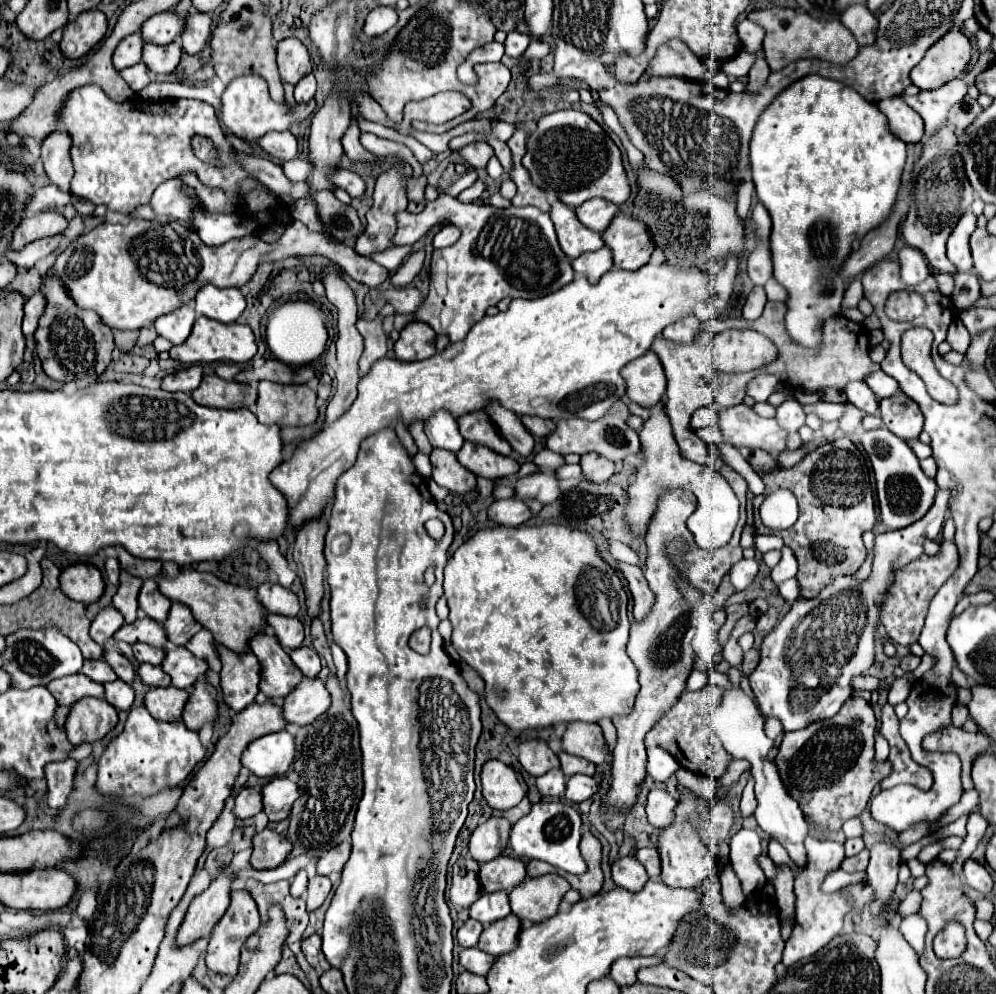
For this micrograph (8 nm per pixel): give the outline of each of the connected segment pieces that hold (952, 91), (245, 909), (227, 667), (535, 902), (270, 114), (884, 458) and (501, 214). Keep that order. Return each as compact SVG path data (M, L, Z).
M954 79L950 83L946 83L944 87L940 89L934 89L934 91L920 91L918 95L900 95L914 111L920 113L920 117L924 119L926 123L926 133L924 133L924 139L930 137L942 123L946 123L946 117L948 117L948 111L954 103L962 101L964 95L966 95L966 81L960 79Z
M246 889L240 891L232 891L230 893L230 907L226 909L224 917L218 921L218 925L214 925L212 929L212 937L208 941L208 949L206 949L206 965L208 969L222 973L222 975L230 975L234 977L238 973L238 963L240 963L240 949L244 945L244 941L258 929L260 925L260 915L258 915L258 907L252 899L252 895Z
M218 647L222 671L220 671L220 687L224 693L224 703L242 711L254 703L260 683L260 663L254 653L234 653L226 647Z
M560 875L534 877L514 887L510 893L510 907L518 919L538 923L556 915L566 891L570 891L570 883Z
M246 75L246 77L236 77L228 83L226 91L222 93L222 121L224 125L238 137L244 137L246 141L254 143L258 137L262 137L268 131L286 131L292 121L296 119L308 119L312 115L310 107L300 105L296 109L290 109L288 103L276 103L268 95L266 81L256 75Z
M886 427L864 431L860 435L860 443L872 461L876 487L878 487L882 523L888 529L902 529L902 527L908 527L914 521L922 519L934 503L938 485L936 485L936 479L924 475L924 471L920 469L918 457L908 447L908 443L902 441L900 437L896 437L894 433L890 433Z
M424 175L418 179L406 177L406 197L408 201L424 203L424 211L418 215L408 211L396 215L396 245L412 245L428 233L434 221L448 221L460 229L460 239L452 247L434 251L430 261L430 293L414 315L414 319L428 323L438 335L448 335L450 341L462 341L470 327L484 317L486 309L500 299L536 299L562 289L574 279L574 269L556 241L550 215L536 207L510 205L508 209L498 209L476 203L464 205L442 193L436 201L426 201Z

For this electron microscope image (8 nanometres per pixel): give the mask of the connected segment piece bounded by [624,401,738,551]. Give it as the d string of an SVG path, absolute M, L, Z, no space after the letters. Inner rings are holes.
M662 401L652 407L650 419L644 421L644 427L640 431L640 441L644 451L644 465L636 469L634 479L628 487L628 499L626 499L626 511L624 511L626 529L630 529L636 537L644 537L648 523L652 521L652 515L656 511L656 503L660 495L672 489L684 489L694 493L698 499L698 507L688 519L688 529L692 531L696 545L704 551L714 551L726 545L738 521L738 499L730 489L728 481L720 473L716 473L714 469L702 467L698 463L686 461L678 453L678 443L672 435L672 427Z

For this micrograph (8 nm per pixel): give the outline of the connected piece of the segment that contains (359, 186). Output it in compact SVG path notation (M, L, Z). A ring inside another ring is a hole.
M338 169L338 171L334 171L332 181L334 181L340 189L344 189L352 199L362 197L362 195L366 193L366 183L362 181L360 175L356 175L356 173L352 173L352 171Z

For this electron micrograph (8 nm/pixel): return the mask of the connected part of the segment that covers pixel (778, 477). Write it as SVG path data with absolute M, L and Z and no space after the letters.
M836 439L832 443L820 445L804 455L802 461L794 467L774 469L762 479L766 483L766 493L784 487L790 489L798 499L798 521L786 531L770 531L760 521L758 507L762 501L760 497L756 497L754 527L758 533L772 533L782 537L784 543L794 549L800 563L800 585L804 599L812 599L824 587L828 587L836 571L838 575L852 575L858 571L858 567L866 559L862 533L870 531L876 525L876 511L866 459L850 439Z

